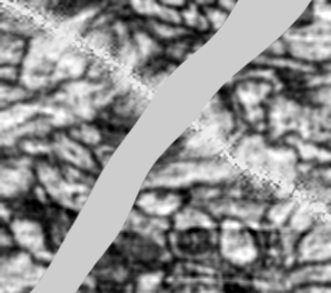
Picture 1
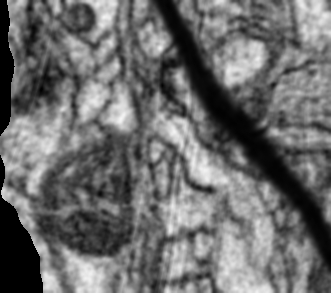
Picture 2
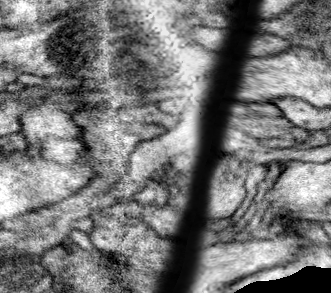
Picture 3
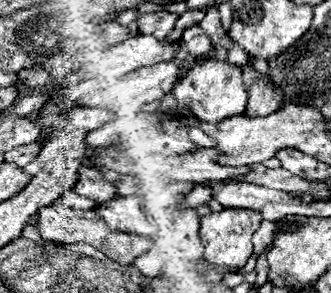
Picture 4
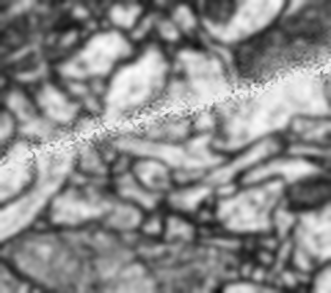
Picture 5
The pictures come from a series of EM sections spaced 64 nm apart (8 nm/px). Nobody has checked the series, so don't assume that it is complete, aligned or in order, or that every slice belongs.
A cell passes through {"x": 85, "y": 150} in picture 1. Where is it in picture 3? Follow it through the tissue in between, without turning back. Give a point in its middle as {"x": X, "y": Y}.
{"x": 167, "y": 222}

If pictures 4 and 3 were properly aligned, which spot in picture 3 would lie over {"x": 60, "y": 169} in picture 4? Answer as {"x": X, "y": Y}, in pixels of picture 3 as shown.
{"x": 119, "y": 174}

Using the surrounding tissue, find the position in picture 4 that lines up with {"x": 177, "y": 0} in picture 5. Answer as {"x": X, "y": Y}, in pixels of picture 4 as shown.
{"x": 207, "y": 1}

